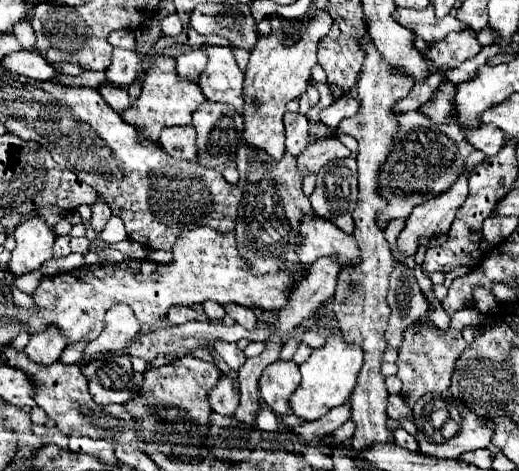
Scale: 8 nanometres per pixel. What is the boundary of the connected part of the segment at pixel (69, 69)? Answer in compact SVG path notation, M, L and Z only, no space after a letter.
M67 62L51 63L51 65L60 73L66 76L78 76L84 72L82 68L76 66L75 64L70 64Z

